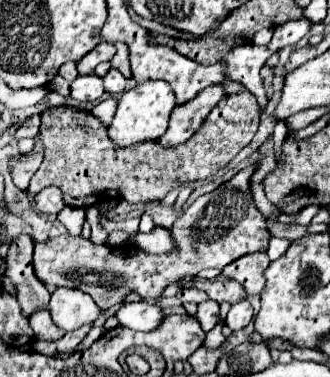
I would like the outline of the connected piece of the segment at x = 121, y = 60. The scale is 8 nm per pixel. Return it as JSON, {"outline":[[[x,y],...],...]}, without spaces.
{"outline":[[[116,44],[116,56],[112,58],[112,66],[120,70],[122,74],[130,74],[130,64],[128,64],[128,46],[126,44]]]}

